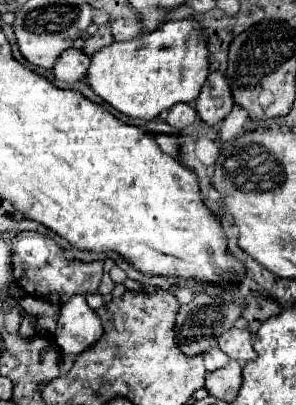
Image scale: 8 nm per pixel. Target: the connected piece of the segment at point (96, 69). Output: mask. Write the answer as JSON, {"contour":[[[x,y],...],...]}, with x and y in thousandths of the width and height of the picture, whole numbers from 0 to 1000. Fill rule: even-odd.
{"contour":[[[615,44],[615,49],[574,49],[561,64],[541,64],[520,74],[520,84],[473,84],[453,99],[426,104],[385,104],[345,123],[331,123],[311,138],[311,158],[297,168],[297,207],[311,222],[358,247],[392,272],[446,286],[446,291],[486,291],[514,296],[541,286],[554,272],[574,272],[601,252],[655,252],[669,242],[676,217],[709,178],[703,153],[703,84],[676,64],[655,64],[655,44]]]}

